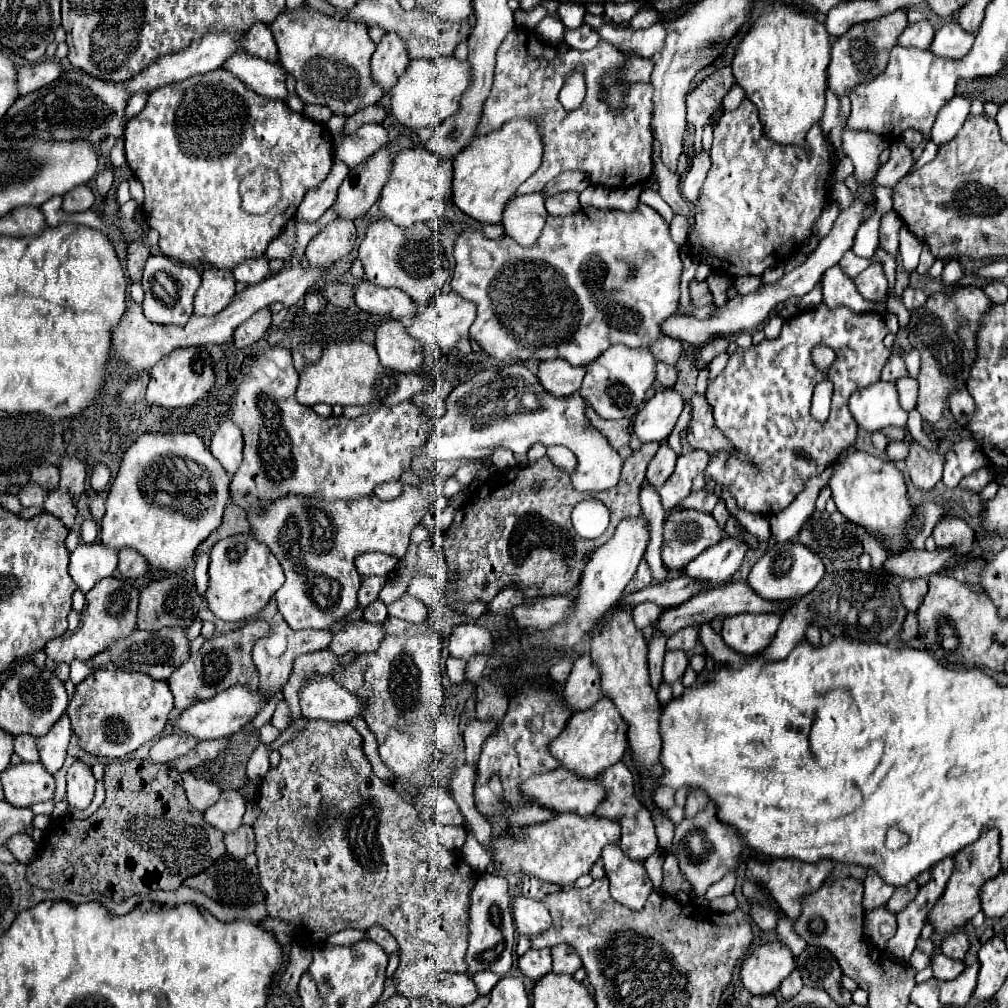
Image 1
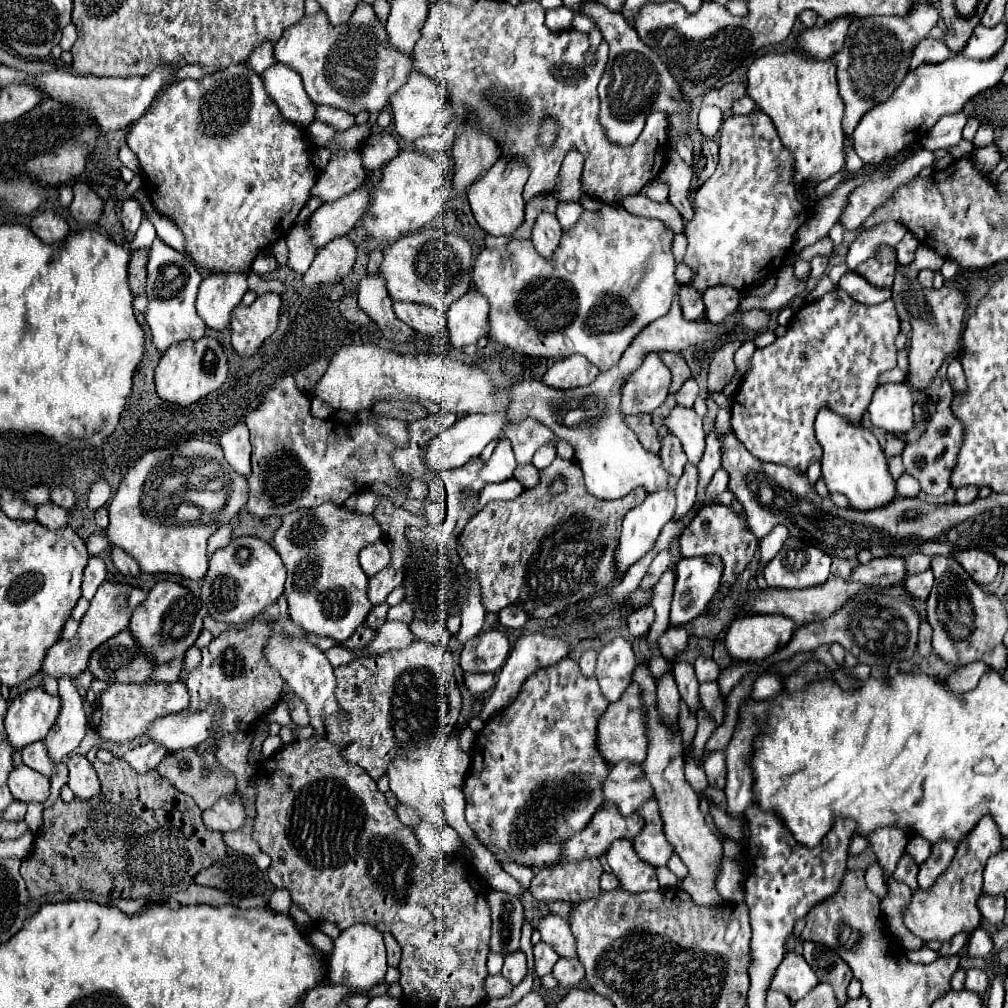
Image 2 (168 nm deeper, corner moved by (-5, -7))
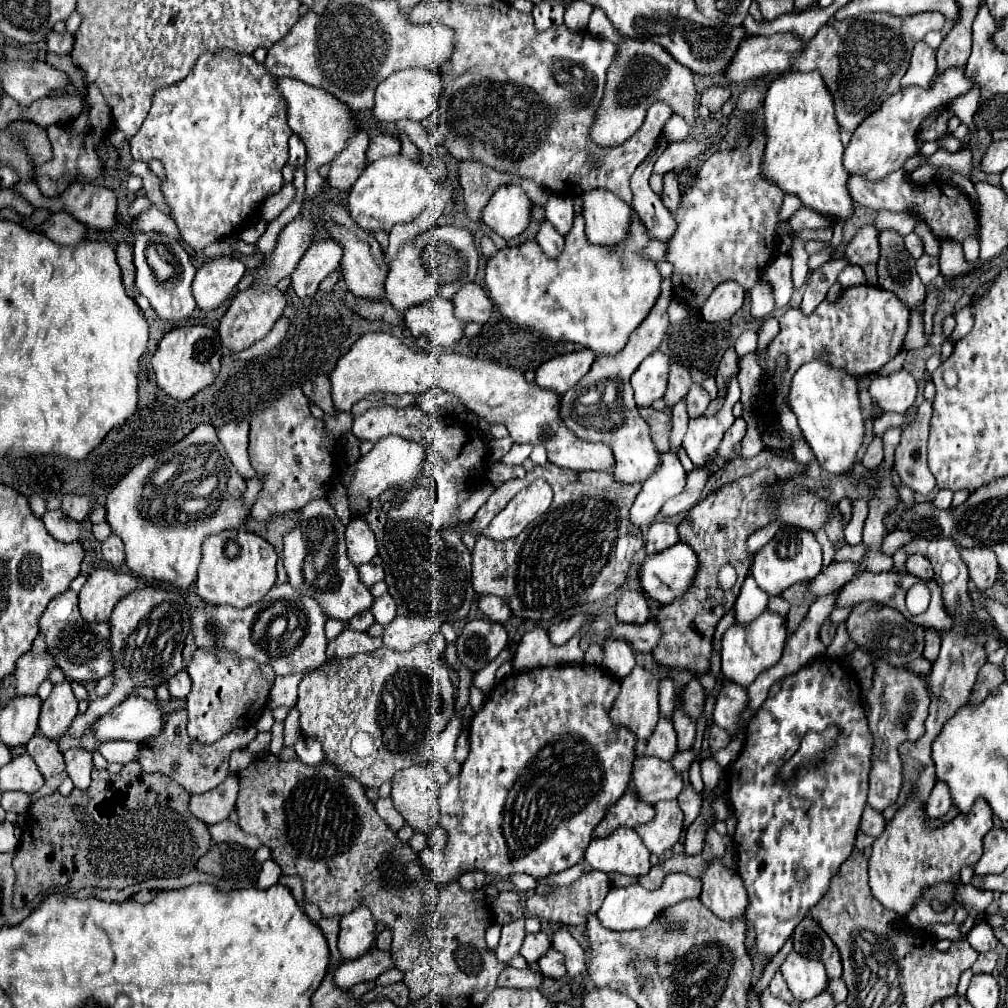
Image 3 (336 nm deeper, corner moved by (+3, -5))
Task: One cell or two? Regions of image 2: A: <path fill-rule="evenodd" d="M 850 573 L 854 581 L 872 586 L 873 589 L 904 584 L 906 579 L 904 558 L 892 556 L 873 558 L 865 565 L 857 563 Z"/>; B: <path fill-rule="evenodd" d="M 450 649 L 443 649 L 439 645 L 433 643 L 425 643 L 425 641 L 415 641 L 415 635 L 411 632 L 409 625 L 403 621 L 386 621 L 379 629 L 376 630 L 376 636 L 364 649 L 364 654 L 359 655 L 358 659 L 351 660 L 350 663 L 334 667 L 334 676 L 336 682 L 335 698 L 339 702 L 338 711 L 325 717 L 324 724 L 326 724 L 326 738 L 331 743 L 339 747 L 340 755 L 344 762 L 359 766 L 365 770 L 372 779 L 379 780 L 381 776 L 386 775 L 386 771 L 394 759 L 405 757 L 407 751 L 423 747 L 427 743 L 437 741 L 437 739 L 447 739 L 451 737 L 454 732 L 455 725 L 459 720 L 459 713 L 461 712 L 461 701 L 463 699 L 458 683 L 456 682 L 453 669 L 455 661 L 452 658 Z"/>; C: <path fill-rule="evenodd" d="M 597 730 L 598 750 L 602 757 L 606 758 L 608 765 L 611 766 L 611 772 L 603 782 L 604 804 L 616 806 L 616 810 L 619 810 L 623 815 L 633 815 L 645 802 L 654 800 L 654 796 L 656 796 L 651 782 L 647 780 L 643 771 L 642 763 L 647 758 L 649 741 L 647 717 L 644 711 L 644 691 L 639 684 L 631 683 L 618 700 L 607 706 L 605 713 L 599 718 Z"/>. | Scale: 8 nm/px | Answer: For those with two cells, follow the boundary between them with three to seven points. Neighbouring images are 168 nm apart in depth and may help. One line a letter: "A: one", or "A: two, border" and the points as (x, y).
A: one
B: two, border (415, 641), (405, 648), (387, 650), (380, 654), (364, 654)
C: two, border (641, 763), (621, 760), (611, 767)

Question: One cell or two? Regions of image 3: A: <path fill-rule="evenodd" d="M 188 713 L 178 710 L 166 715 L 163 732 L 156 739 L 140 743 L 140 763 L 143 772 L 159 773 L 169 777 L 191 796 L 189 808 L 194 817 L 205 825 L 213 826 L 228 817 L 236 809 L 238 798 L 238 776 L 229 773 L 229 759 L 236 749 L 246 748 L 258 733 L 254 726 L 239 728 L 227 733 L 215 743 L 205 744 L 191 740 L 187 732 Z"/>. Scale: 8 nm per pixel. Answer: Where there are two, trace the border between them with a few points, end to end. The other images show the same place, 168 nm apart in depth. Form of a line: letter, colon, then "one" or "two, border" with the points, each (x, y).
A: two, border (230, 774), (213, 788), (191, 796)

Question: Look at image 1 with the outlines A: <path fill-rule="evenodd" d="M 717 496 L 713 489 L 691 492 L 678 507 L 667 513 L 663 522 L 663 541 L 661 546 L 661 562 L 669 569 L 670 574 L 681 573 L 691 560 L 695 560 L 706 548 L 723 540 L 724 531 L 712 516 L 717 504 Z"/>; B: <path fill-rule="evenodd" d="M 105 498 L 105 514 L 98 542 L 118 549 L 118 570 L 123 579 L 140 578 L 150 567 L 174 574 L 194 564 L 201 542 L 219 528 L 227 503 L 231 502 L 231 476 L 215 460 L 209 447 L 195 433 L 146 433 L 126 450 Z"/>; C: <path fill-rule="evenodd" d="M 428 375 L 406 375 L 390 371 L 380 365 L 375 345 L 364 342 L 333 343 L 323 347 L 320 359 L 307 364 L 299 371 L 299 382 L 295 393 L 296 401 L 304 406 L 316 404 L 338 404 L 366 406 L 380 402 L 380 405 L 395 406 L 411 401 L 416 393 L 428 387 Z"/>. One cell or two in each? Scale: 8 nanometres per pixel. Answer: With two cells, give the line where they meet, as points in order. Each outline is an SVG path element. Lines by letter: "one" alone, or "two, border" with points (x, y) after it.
A: two, border (678, 507), (695, 509), (711, 513)
B: two, border (119, 551), (122, 547), (131, 547), (143, 555), (151, 566)
C: one

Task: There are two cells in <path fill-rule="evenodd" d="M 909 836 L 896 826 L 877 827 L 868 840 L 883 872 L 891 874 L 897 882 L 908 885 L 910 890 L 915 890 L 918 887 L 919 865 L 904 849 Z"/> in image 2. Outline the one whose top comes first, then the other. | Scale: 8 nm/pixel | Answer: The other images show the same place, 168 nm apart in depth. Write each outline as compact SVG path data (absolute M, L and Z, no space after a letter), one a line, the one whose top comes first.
M896 826L877 827L868 840L875 852L876 861L880 864L883 872L893 874L902 853L907 846L909 833L902 831Z
M904 850L901 859L899 859L897 863L897 867L895 867L895 871L893 871L892 879L908 885L910 890L915 890L915 888L918 887L918 872L919 865L917 865L917 863L913 860L913 857Z

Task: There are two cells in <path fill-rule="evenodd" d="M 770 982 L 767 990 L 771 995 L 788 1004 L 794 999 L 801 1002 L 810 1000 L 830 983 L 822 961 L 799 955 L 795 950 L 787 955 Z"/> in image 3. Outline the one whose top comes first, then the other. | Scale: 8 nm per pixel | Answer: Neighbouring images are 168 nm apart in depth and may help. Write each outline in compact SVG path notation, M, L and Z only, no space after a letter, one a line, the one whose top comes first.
M795 950L787 955L779 972L794 999L801 1002L818 996L830 983L822 961L799 955Z
M777 972L770 982L767 990L771 992L771 995L782 999L782 1001L786 1001L788 1004L793 1003L793 994L791 994L790 990L787 988L786 981L783 979L781 972Z

